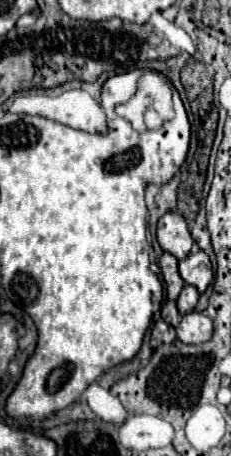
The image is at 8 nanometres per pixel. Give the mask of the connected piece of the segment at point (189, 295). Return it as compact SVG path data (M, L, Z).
M185 285L183 291L181 291L181 295L179 295L179 299L177 299L177 309L179 309L179 313L185 315L185 313L193 311L195 305L197 305L197 299L199 299L197 289L195 289L193 285Z

